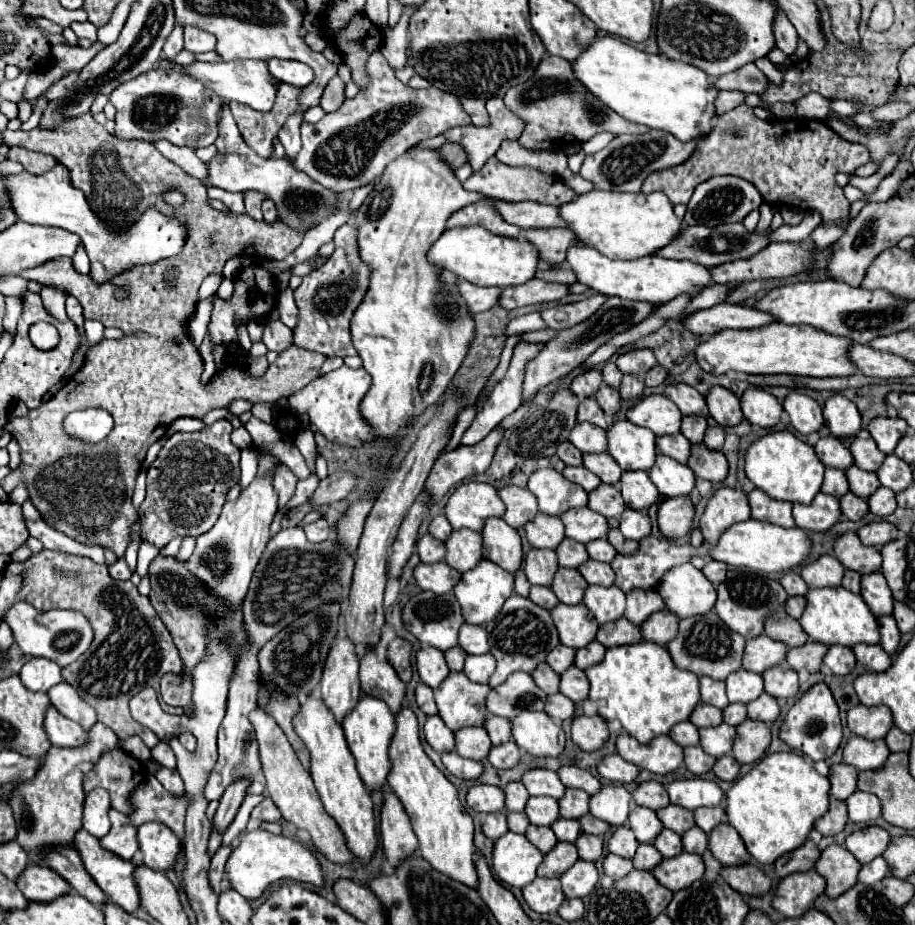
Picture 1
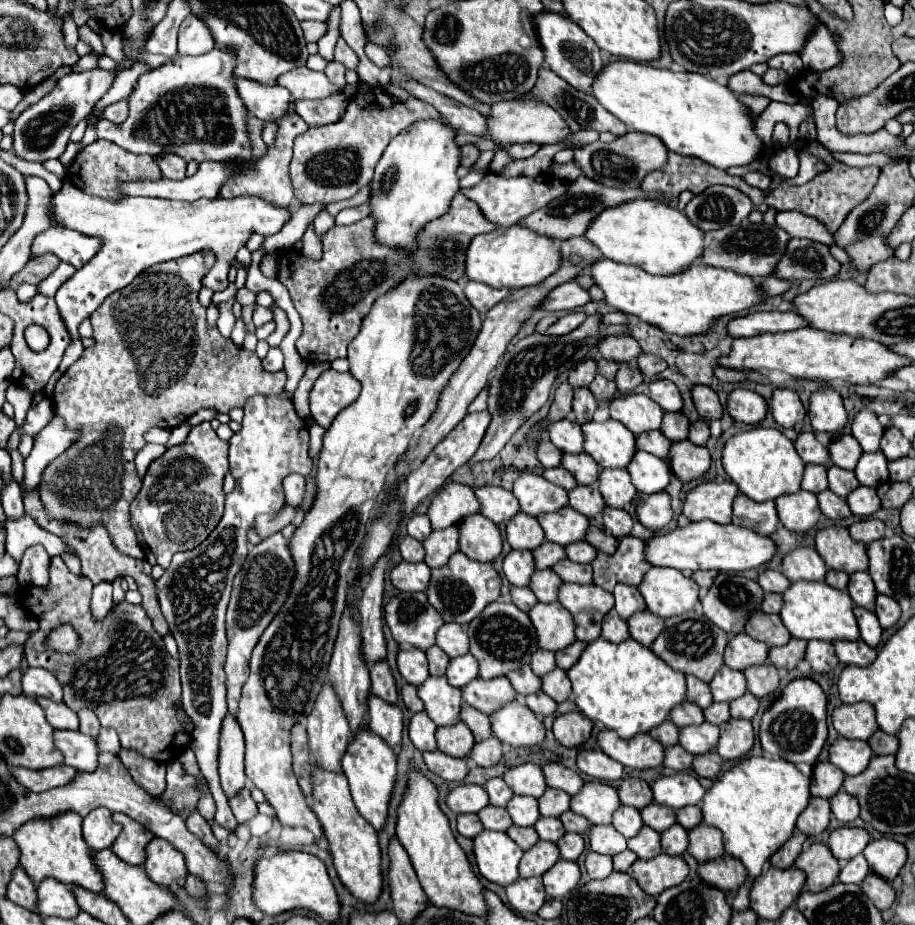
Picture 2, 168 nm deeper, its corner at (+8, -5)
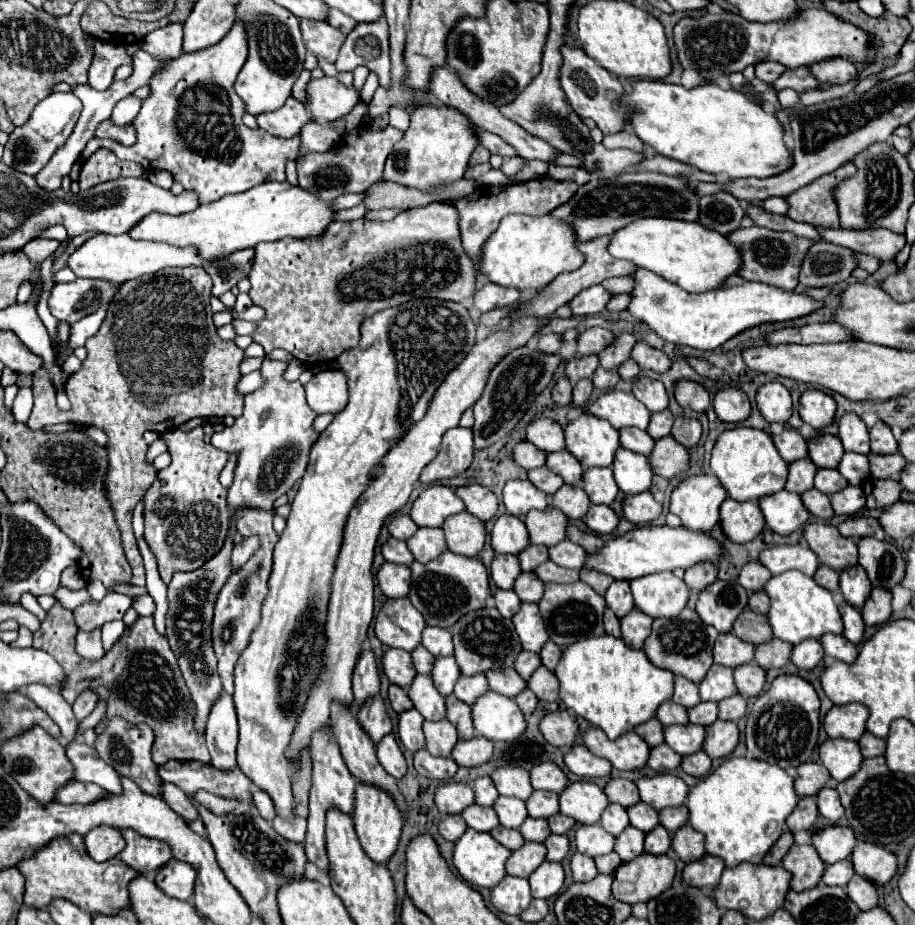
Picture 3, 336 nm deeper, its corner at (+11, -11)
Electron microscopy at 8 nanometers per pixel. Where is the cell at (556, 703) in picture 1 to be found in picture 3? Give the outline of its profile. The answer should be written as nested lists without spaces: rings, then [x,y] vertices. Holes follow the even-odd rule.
[[[524,690],[522,694],[516,696],[516,704],[524,712],[524,716],[528,716],[528,714],[532,714],[532,710],[536,710],[538,698],[536,698],[536,694],[532,694],[532,690]]]

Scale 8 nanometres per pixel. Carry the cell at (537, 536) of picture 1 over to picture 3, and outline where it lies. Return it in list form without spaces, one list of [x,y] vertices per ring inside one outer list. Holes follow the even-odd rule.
[[[504,514],[496,520],[490,534],[490,544],[496,554],[520,554],[528,546],[528,528],[524,522],[512,514]]]

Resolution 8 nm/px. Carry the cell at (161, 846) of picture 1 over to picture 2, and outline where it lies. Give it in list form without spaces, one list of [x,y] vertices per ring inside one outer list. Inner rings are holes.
[[[151,840],[147,846],[147,860],[143,864],[147,876],[165,886],[165,888],[183,888],[187,878],[187,864],[181,852],[177,852],[169,842],[165,840]]]

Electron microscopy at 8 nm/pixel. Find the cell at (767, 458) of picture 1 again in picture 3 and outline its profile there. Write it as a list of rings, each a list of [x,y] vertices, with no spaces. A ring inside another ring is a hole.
[[[744,426],[726,430],[718,436],[712,448],[710,468],[718,476],[722,486],[728,490],[730,498],[738,502],[758,502],[758,498],[762,496],[770,496],[784,490],[784,482],[788,480],[788,464],[774,448],[772,436],[764,430]]]

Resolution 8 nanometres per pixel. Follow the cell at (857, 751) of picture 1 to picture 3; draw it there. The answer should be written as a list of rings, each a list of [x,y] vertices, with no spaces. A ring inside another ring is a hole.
[[[828,738],[818,748],[818,756],[820,756],[822,764],[828,768],[830,776],[838,782],[852,778],[852,774],[856,774],[856,770],[860,768],[860,764],[864,760],[860,754],[858,742],[832,740],[832,738]]]

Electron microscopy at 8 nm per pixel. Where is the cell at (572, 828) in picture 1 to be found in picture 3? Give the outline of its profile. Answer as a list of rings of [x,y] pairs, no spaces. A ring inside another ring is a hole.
[[[528,818],[520,826],[520,834],[528,842],[544,842],[552,834],[552,830],[550,830],[550,826],[548,826],[548,822],[544,818]]]

